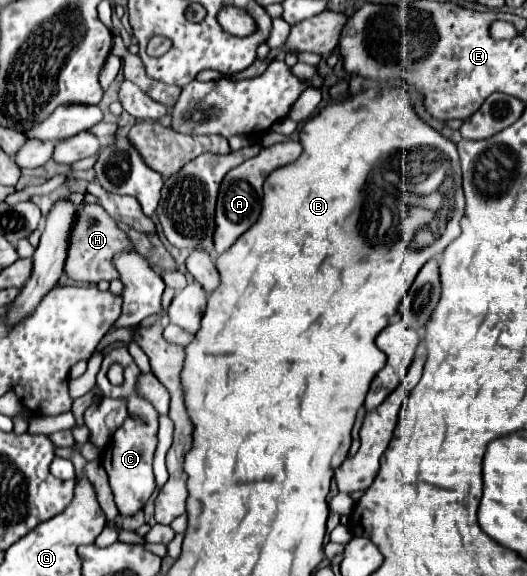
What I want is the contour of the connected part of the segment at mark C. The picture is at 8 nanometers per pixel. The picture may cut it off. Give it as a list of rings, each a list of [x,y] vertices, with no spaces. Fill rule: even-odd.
[[[120,346],[120,348],[110,350],[104,356],[102,368],[100,368],[98,376],[96,376],[96,386],[100,388],[104,398],[122,398],[122,400],[126,400],[128,414],[130,416],[138,416],[138,420],[134,420],[130,416],[128,416],[128,420],[124,420],[124,424],[114,432],[112,442],[108,444],[108,448],[100,456],[100,464],[104,466],[104,470],[108,472],[108,478],[110,478],[110,486],[112,486],[112,492],[114,492],[114,502],[118,506],[118,512],[124,514],[124,516],[132,516],[134,512],[138,512],[146,504],[146,500],[150,498],[150,494],[156,488],[154,474],[152,474],[152,458],[154,458],[156,442],[158,442],[158,438],[156,438],[156,434],[158,434],[158,412],[138,392],[140,374],[142,372],[136,366],[134,358],[130,356],[128,346]],[[112,362],[120,362],[124,366],[124,384],[122,386],[112,386],[108,382],[108,378],[106,378],[106,372],[108,372]]]

